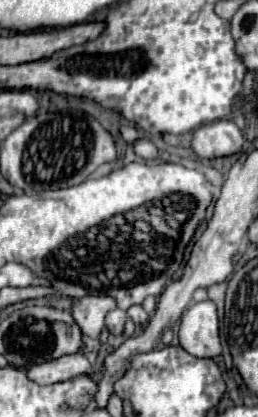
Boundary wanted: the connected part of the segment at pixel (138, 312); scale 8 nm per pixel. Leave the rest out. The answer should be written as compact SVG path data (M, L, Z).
M134 304L128 308L128 316L136 322L136 326L144 326L148 322L148 314L140 304Z

